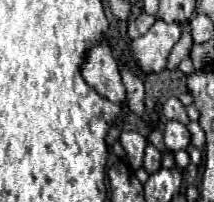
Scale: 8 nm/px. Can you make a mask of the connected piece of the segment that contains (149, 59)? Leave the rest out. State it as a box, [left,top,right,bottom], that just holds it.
[133,20,181,72]

